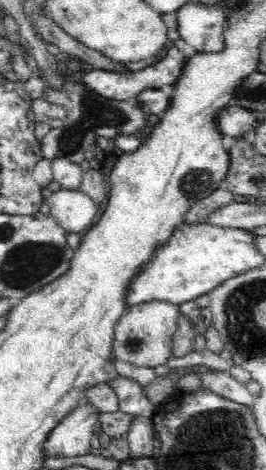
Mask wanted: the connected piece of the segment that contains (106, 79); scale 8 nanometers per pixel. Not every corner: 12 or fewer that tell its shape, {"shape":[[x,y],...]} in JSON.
{"shape":[[173,44],[142,70],[85,71],[79,81],[112,100],[172,94],[188,55]]}

